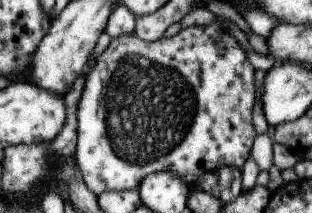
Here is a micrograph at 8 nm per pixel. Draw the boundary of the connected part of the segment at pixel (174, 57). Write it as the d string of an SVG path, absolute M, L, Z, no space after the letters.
M217 17L216 21L210 23L210 25L194 25L185 29L182 28L173 37L162 37L153 42L142 41L136 34L112 38L108 49L96 59L94 67L86 75L84 89L80 101L78 101L78 111L76 113L76 162L80 167L80 173L82 173L82 179L84 179L86 187L94 193L94 197L104 193L104 191L136 190L144 177L162 171L168 171L185 179L195 179L219 167L235 166L240 168L244 165L257 136L255 125L252 123L254 101L256 101L256 89L254 87L254 77L256 75L254 75L255 68L250 64L240 44L240 38L241 36L233 24L224 21L222 17Z

